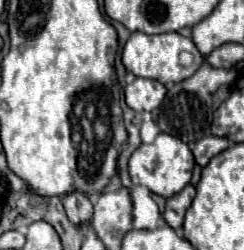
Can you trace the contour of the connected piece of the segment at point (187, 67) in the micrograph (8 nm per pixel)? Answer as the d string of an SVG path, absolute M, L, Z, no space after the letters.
M134 32L122 50L122 64L128 72L140 78L158 80L162 84L168 84L168 82L178 84L180 80L186 80L188 76L192 76L192 72L196 72L196 68L200 68L202 62L204 58L194 46L194 42L190 38L180 36L178 32L156 34L156 36Z

